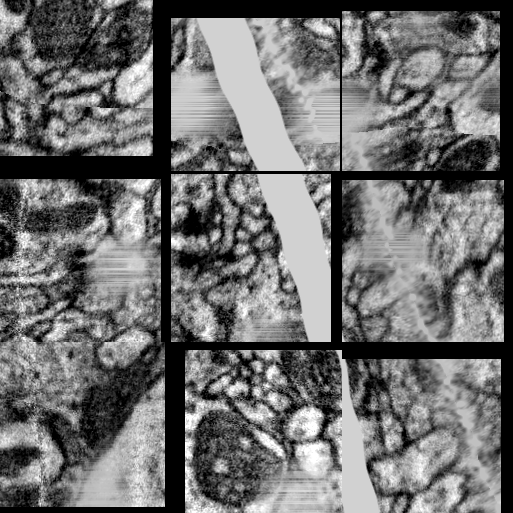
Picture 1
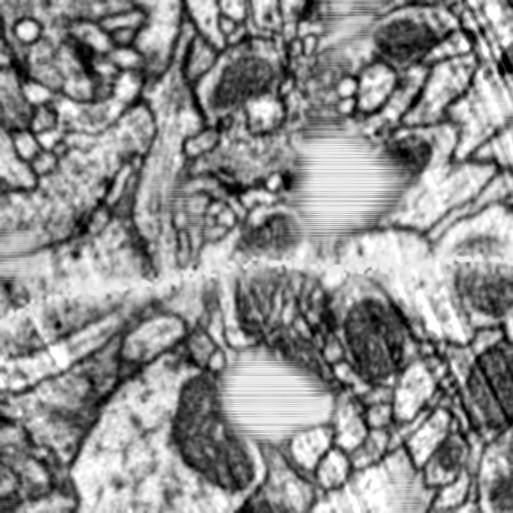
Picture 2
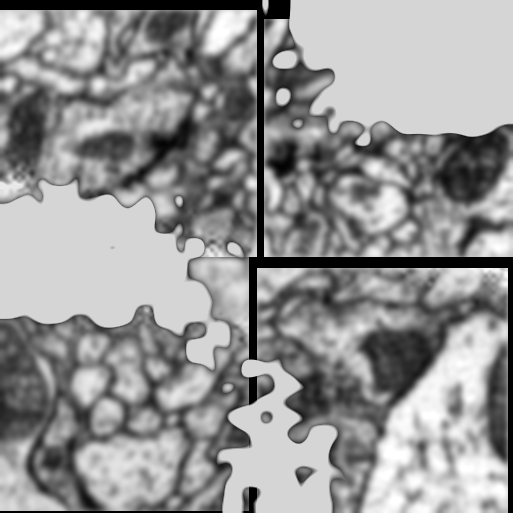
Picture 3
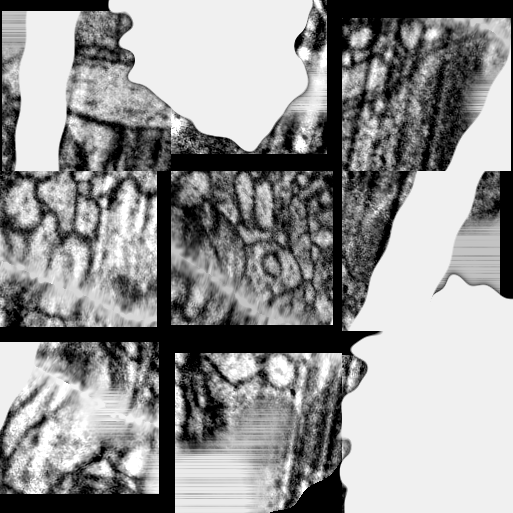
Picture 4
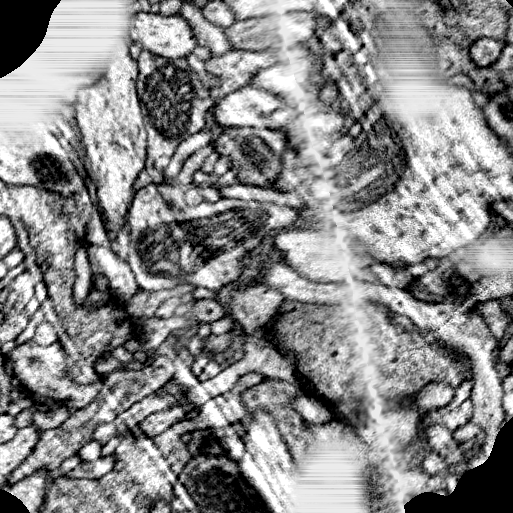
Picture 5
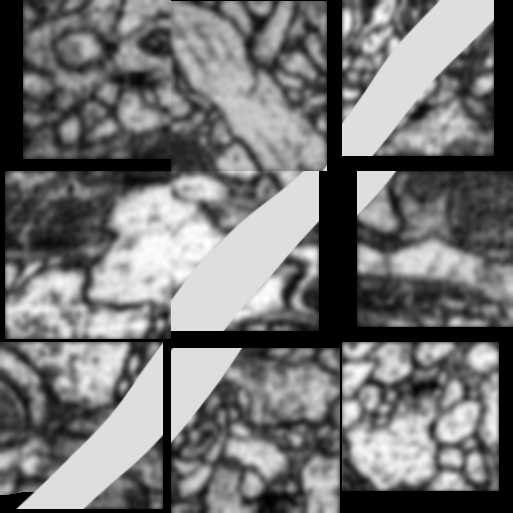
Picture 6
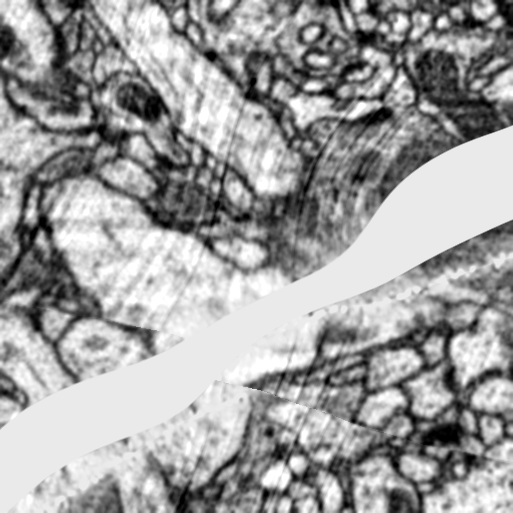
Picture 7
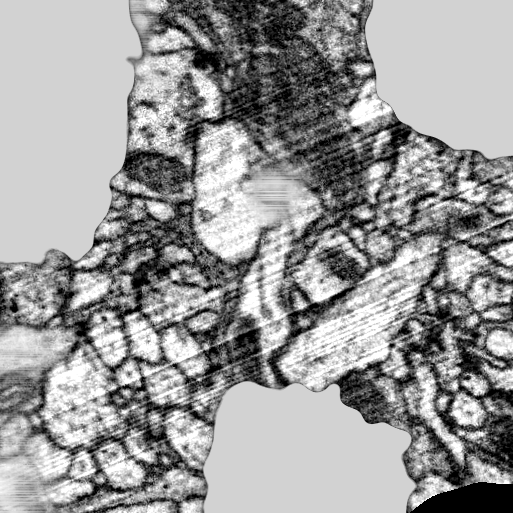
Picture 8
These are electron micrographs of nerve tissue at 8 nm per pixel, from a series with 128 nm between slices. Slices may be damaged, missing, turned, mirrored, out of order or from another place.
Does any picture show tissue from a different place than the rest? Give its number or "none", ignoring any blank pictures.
none

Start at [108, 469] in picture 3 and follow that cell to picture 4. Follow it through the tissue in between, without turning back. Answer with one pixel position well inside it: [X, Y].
[134, 237]

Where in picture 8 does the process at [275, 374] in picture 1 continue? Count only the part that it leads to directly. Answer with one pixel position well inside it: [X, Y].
[334, 263]

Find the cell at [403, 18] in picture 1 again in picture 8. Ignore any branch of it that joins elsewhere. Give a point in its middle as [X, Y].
[506, 434]

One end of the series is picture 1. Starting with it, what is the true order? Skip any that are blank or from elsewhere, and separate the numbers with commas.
1, 3, 2, 5, 4, 8, 6, 7

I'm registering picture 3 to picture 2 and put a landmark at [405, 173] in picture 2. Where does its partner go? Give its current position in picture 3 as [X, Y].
[489, 161]

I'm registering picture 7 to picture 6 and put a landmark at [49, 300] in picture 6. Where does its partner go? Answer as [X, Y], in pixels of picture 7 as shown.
[97, 354]

